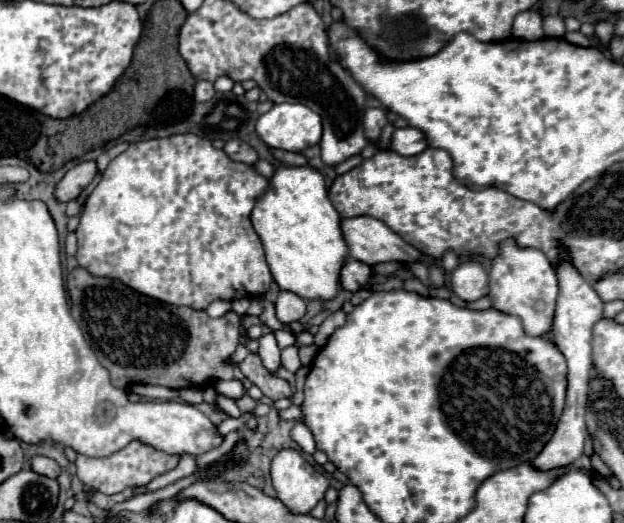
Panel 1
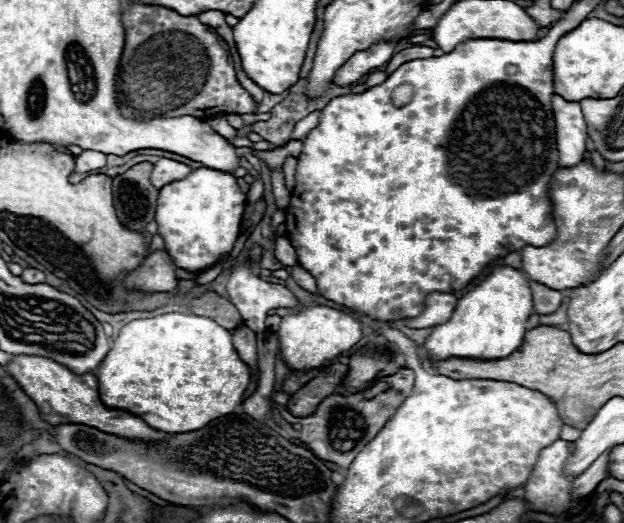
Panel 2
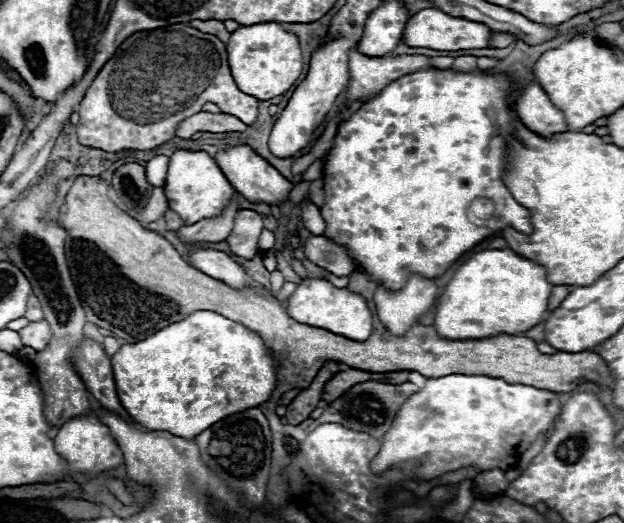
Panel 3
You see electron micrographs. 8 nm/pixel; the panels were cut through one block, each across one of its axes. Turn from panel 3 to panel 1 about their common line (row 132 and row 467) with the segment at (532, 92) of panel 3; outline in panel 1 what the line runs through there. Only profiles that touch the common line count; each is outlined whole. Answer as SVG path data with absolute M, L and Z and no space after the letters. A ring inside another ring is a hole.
M568 252L558 254L558 262L554 266L558 276L558 300L556 300L556 314L552 324L554 344L562 350L562 354L568 360L568 394L566 394L566 408L556 424L556 430L550 438L550 442L544 446L540 456L532 460L532 464L540 470L552 470L560 466L568 466L580 460L584 450L584 440L588 436L584 414L588 406L588 392L590 392L590 376L592 376L592 328L596 320L602 318L604 302L594 292L592 284L586 282L576 266L572 264L572 258Z

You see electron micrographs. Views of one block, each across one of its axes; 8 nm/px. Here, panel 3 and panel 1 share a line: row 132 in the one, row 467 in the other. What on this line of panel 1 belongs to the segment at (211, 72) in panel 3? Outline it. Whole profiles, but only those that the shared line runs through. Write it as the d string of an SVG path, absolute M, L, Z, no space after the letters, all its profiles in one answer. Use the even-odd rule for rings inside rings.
M136 440L130 442L128 446L124 446L120 452L114 452L112 456L106 456L106 458L90 458L90 456L82 456L82 454L78 454L78 458L76 458L78 478L84 484L88 484L92 490L98 490L104 494L116 494L130 486L148 484L154 476L164 474L176 466L178 466L178 456L168 456L166 452L156 452L154 448L148 448Z

